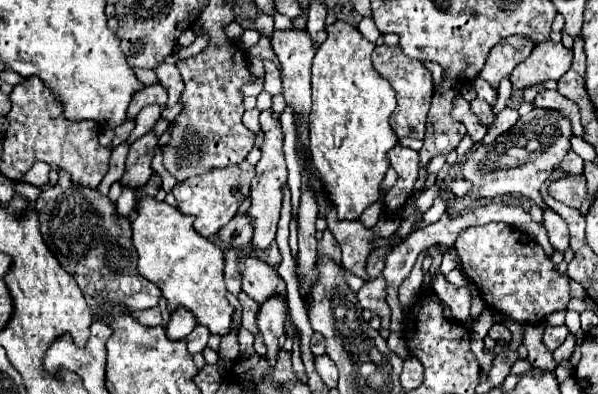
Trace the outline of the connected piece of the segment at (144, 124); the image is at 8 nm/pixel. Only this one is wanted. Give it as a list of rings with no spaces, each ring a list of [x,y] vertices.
[[[151,104],[151,106],[143,108],[143,110],[137,114],[137,118],[135,118],[135,128],[133,128],[133,132],[129,134],[129,144],[135,142],[137,138],[141,138],[143,134],[151,132],[153,126],[155,126],[155,122],[157,122],[159,118],[161,118],[161,108],[159,108],[159,106]]]

